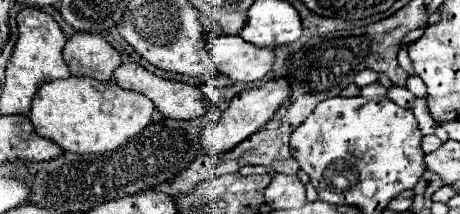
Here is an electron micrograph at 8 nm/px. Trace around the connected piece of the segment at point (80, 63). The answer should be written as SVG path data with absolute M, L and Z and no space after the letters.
M76 32L68 38L62 54L74 76L88 76L102 82L110 80L114 68L122 64L120 54L98 34Z

